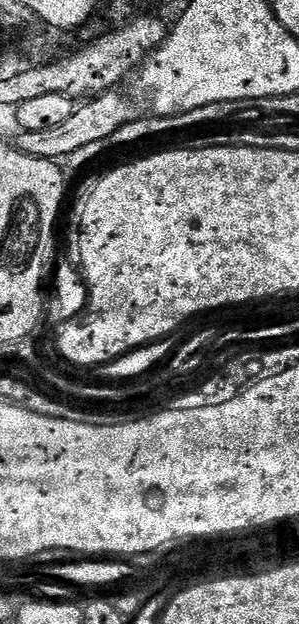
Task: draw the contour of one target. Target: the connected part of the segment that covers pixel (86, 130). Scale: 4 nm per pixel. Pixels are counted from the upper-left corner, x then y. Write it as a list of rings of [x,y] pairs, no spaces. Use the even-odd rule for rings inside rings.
[[[120,89],[107,90],[104,94],[82,101],[69,119],[63,120],[63,124],[58,124],[50,130],[43,132],[22,130],[19,148],[27,156],[64,160],[67,156],[71,156],[71,152],[79,152],[79,148],[87,148],[87,144],[108,143],[109,138],[115,136],[115,132],[119,132],[119,128],[137,121],[143,114],[143,110],[137,107],[136,97],[128,98],[127,95],[121,93]]]

